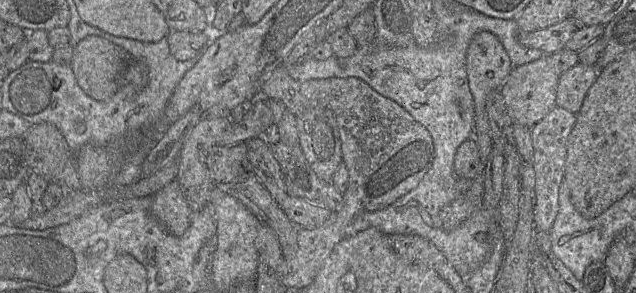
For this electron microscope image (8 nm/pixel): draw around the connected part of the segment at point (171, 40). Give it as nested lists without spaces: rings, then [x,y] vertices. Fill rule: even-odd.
[[[170,31],[167,35],[170,53],[179,61],[201,55],[211,39],[207,32]]]

